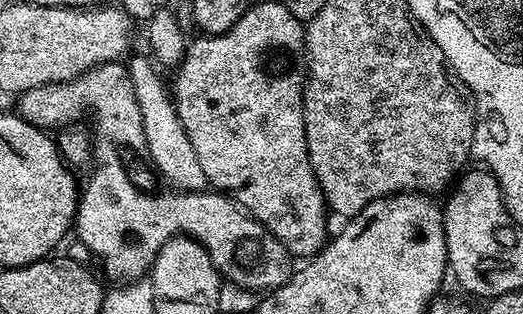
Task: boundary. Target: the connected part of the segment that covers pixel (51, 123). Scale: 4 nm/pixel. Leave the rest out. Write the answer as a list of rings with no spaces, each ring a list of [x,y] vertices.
[[[115,61],[113,63],[104,63],[101,67],[94,67],[90,71],[86,71],[83,75],[78,75],[75,79],[69,79],[67,83],[49,83],[43,87],[33,87],[30,91],[21,92],[20,98],[22,99],[18,103],[17,110],[20,112],[22,118],[27,119],[29,123],[34,124],[35,127],[41,127],[43,129],[66,129],[71,125],[79,122],[78,118],[81,115],[90,114],[89,126],[92,128],[92,155],[96,160],[98,159],[99,167],[95,169],[90,175],[90,180],[84,183],[84,190],[78,197],[78,211],[74,215],[74,222],[72,224],[73,230],[78,231],[78,243],[81,246],[90,250],[91,256],[96,260],[102,259],[102,271],[101,274],[107,275],[110,279],[115,279],[115,284],[125,285],[131,281],[138,281],[143,278],[149,272],[150,268],[154,266],[154,259],[160,253],[160,249],[167,241],[174,238],[175,235],[184,235],[194,239],[198,243],[201,243],[206,248],[206,252],[210,254],[210,260],[218,268],[219,272],[231,284],[243,289],[252,291],[255,293],[270,293],[273,292],[275,287],[281,287],[292,274],[292,256],[281,241],[274,238],[272,232],[264,225],[260,225],[260,221],[256,221],[250,216],[248,212],[239,203],[235,203],[233,199],[228,195],[221,194],[213,189],[203,189],[201,191],[191,191],[189,193],[175,193],[164,182],[162,176],[155,170],[155,166],[151,163],[151,157],[149,153],[148,141],[145,140],[144,125],[141,121],[140,105],[137,104],[136,93],[133,92],[133,83],[130,80],[129,73],[127,71],[127,64],[122,61]]]

